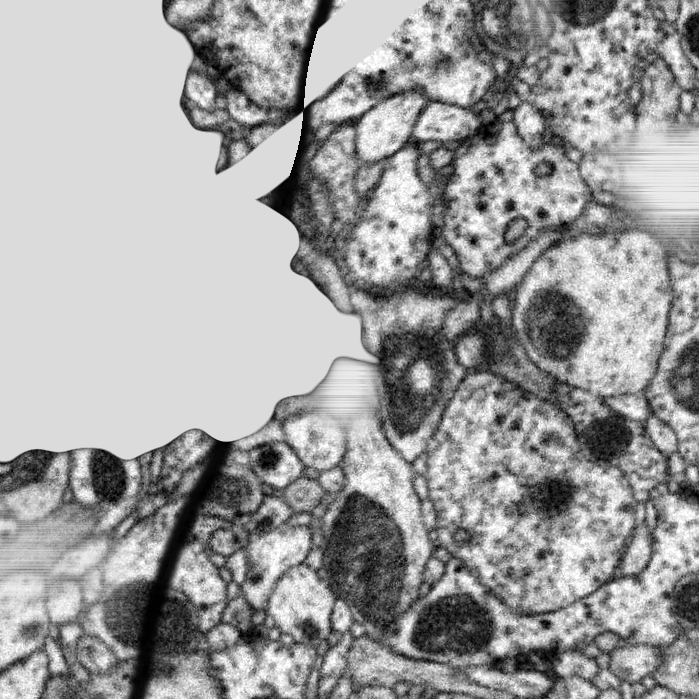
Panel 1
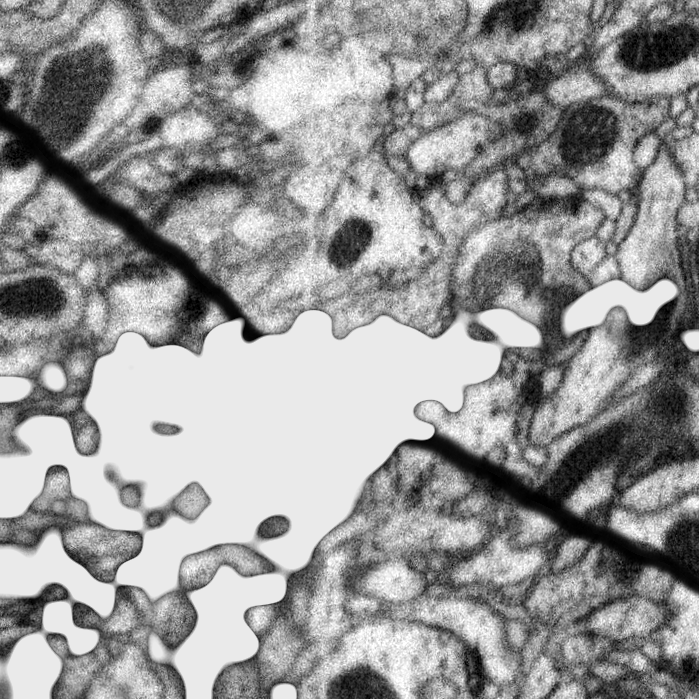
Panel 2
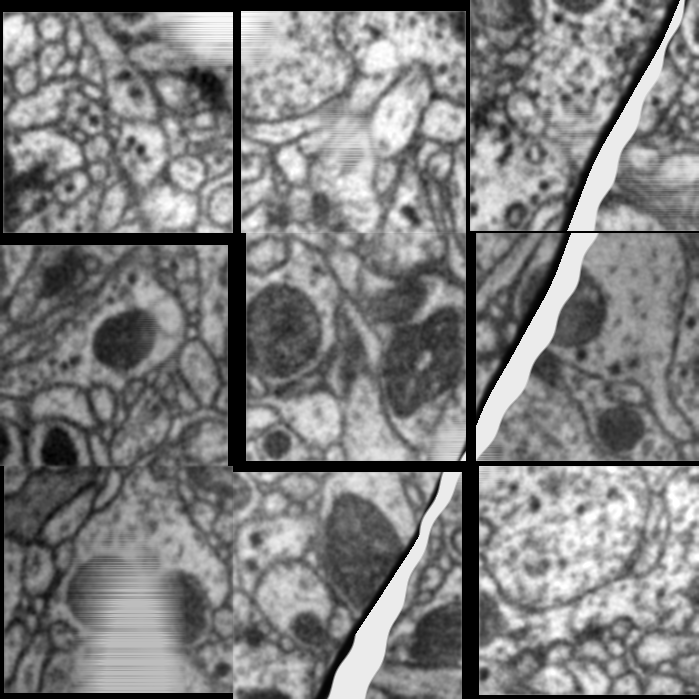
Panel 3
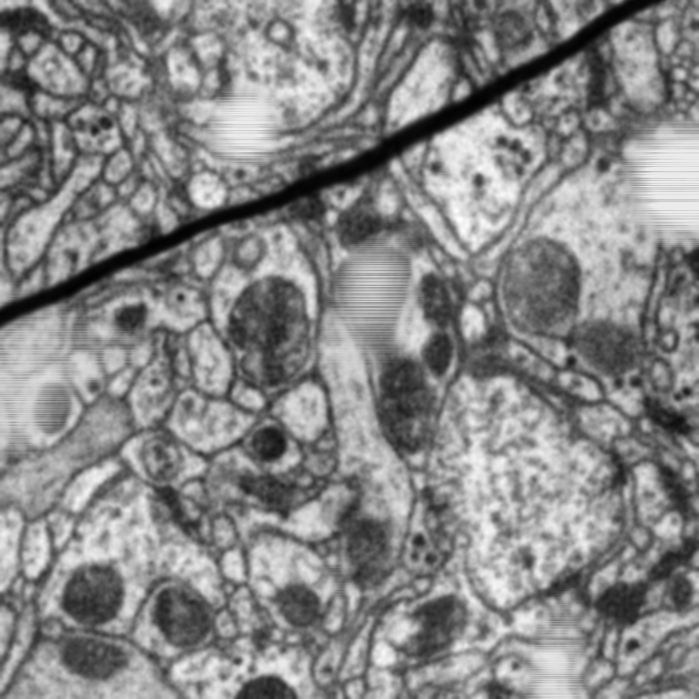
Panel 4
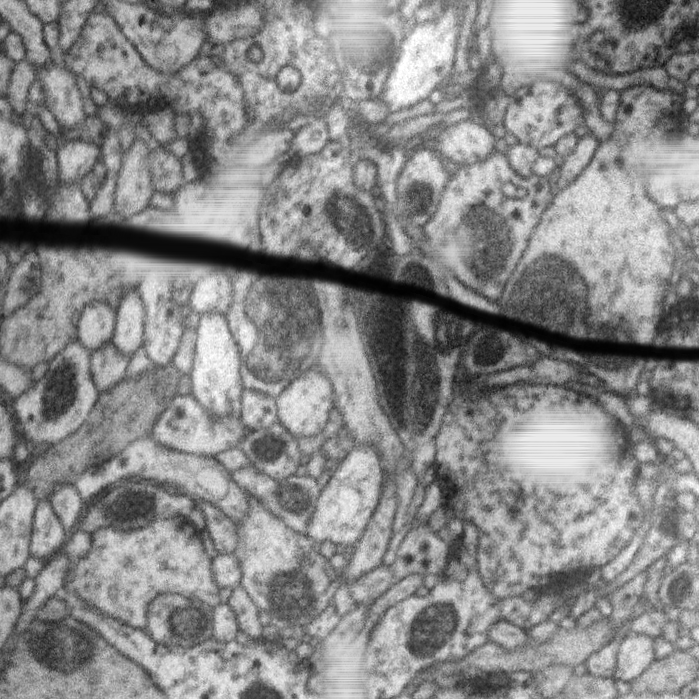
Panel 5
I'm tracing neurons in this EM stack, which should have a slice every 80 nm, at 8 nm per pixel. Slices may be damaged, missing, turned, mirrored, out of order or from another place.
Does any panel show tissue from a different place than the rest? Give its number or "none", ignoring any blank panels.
2

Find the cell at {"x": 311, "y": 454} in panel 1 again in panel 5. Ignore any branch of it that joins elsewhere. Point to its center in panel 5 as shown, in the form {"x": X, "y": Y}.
{"x": 305, "y": 407}

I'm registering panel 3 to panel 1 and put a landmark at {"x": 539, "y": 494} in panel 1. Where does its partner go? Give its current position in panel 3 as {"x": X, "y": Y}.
{"x": 556, "y": 483}

